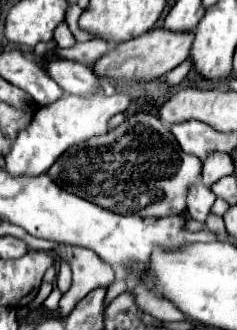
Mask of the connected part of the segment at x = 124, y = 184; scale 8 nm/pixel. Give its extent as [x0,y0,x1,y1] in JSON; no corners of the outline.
[48,112,202,218]

